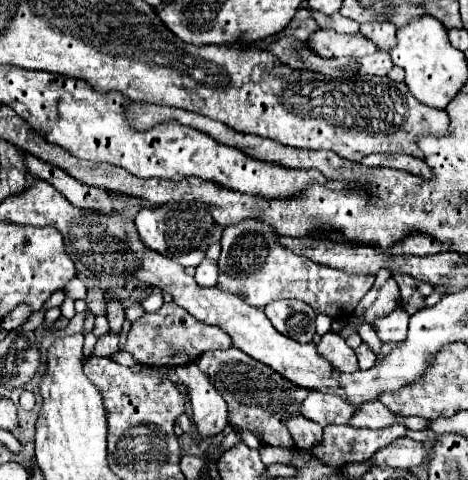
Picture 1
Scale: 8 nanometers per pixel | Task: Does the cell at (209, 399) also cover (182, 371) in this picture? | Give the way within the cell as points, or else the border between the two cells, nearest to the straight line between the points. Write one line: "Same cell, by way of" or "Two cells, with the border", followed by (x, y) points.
Same cell, by way of (206, 399)

